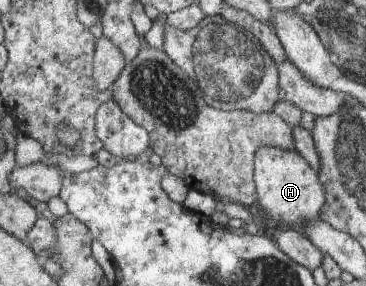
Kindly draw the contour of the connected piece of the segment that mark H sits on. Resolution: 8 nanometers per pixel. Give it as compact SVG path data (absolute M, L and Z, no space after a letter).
M264 145L259 148L253 163L253 187L257 191L257 204L260 207L257 212L263 214L275 227L287 228L300 227L309 220L319 218L327 201L327 190L319 173L309 165L309 162L299 154L298 150L283 150Z

